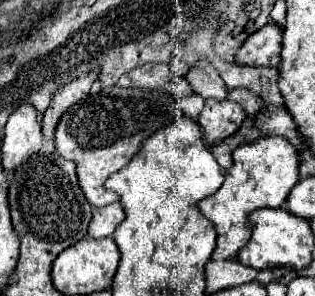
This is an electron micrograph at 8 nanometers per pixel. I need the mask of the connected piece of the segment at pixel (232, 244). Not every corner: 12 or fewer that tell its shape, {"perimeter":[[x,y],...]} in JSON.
{"perimeter":[[267,136],[233,152],[223,186],[199,202],[213,260],[237,258],[255,208],[281,208],[297,150]]}

